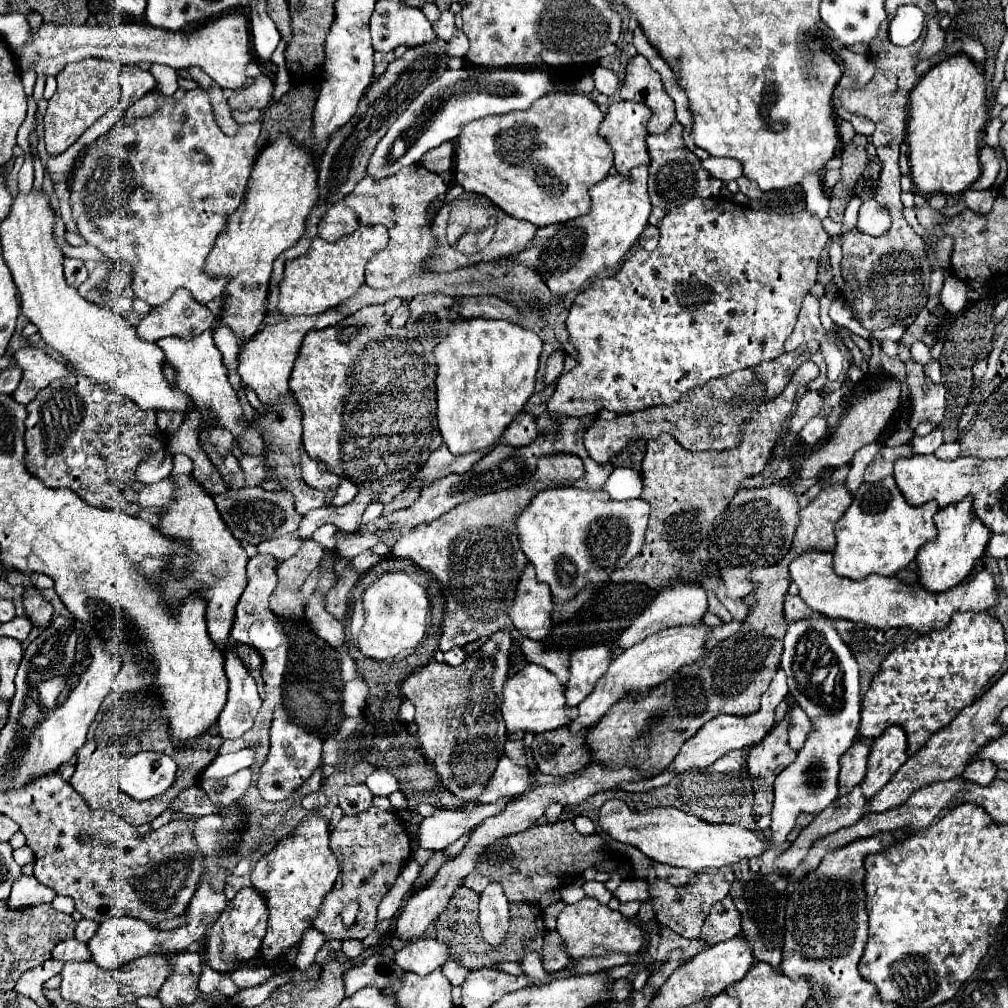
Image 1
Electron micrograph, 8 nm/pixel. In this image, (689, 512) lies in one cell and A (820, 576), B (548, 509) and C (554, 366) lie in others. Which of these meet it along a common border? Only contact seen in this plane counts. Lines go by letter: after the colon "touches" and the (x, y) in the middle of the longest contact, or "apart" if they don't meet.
A: apart
B: touches (642, 541)
C: apart

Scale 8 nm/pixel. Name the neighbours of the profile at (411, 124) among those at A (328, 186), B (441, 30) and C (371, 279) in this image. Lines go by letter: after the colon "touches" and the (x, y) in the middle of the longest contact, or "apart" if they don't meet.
A: touches (397, 116)
B: apart
C: touches (391, 175)

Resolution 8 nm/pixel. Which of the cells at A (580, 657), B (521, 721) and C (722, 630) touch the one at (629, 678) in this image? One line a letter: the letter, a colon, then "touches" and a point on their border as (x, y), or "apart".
A: touches (597, 682)
B: touches (575, 718)
C: touches (705, 638)

